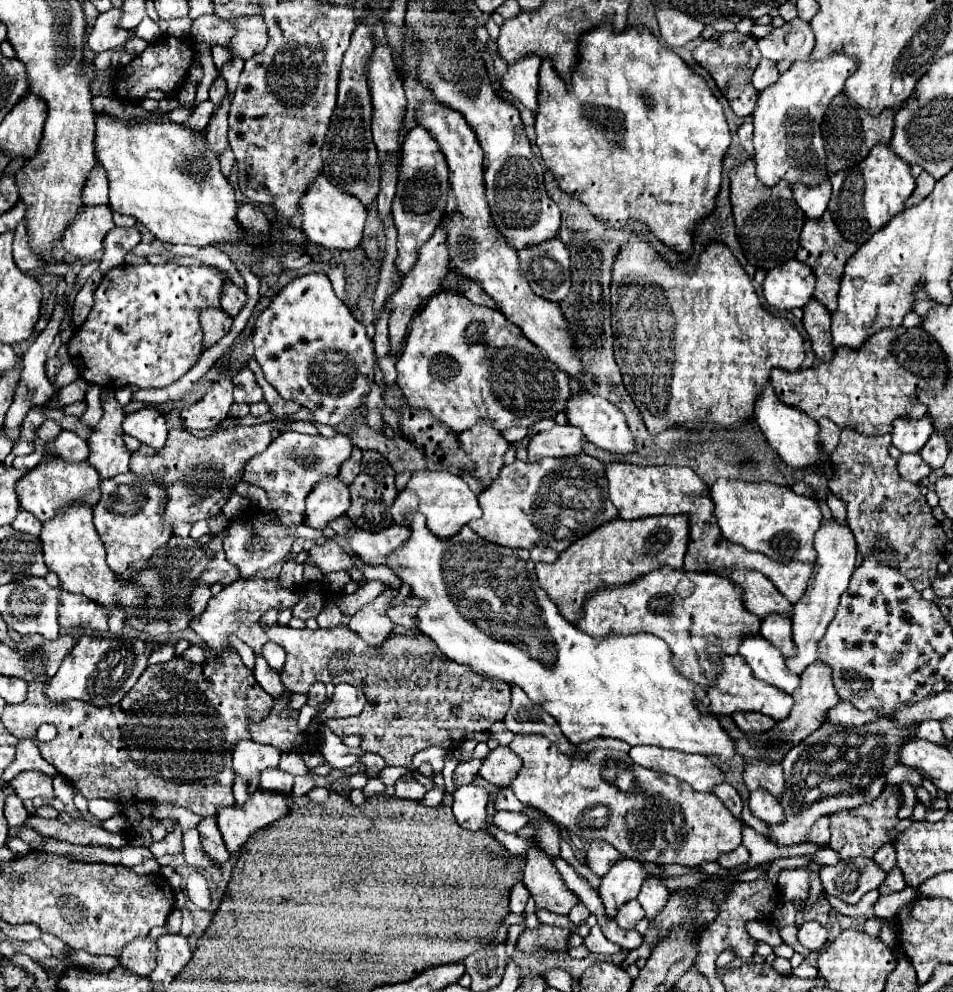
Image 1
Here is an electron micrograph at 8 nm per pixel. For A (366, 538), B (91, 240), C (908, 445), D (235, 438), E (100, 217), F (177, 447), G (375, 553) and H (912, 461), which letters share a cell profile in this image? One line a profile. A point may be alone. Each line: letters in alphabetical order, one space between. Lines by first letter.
A G
B E
C
D F
H

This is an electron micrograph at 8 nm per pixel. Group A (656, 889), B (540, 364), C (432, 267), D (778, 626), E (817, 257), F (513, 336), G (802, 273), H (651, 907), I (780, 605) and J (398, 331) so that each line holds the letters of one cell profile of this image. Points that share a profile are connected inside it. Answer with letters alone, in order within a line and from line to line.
A H
B F
C J
D
E
G
I

